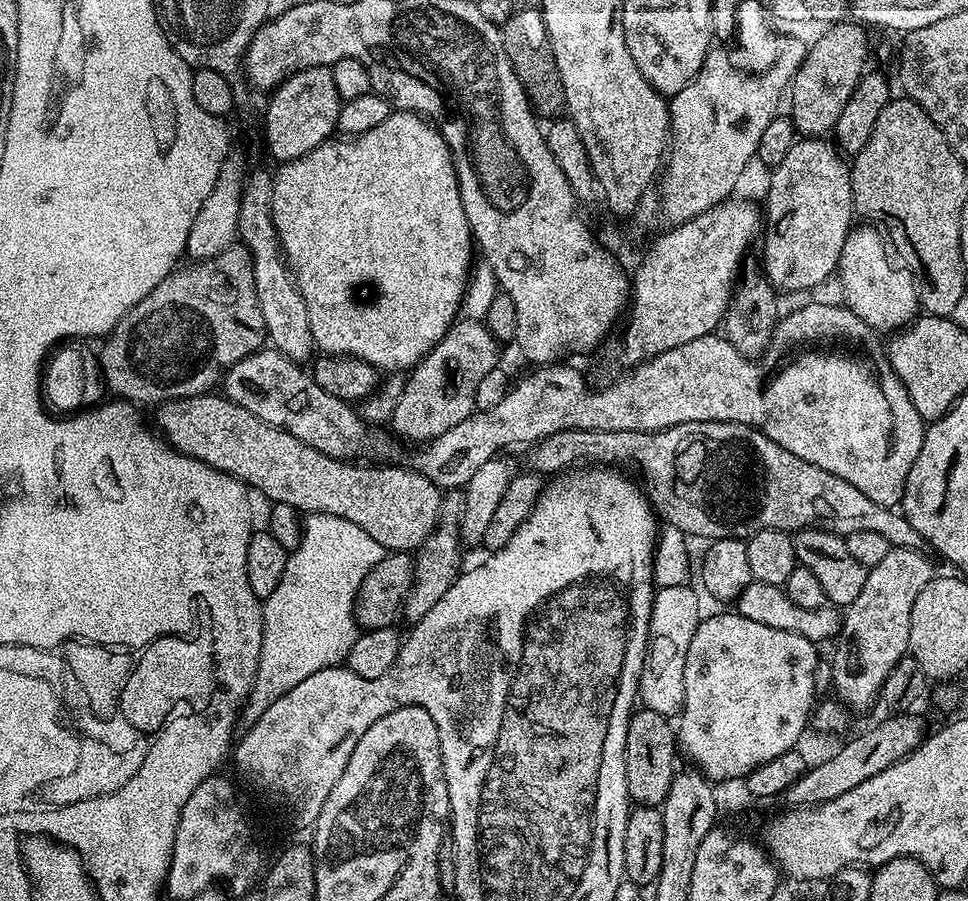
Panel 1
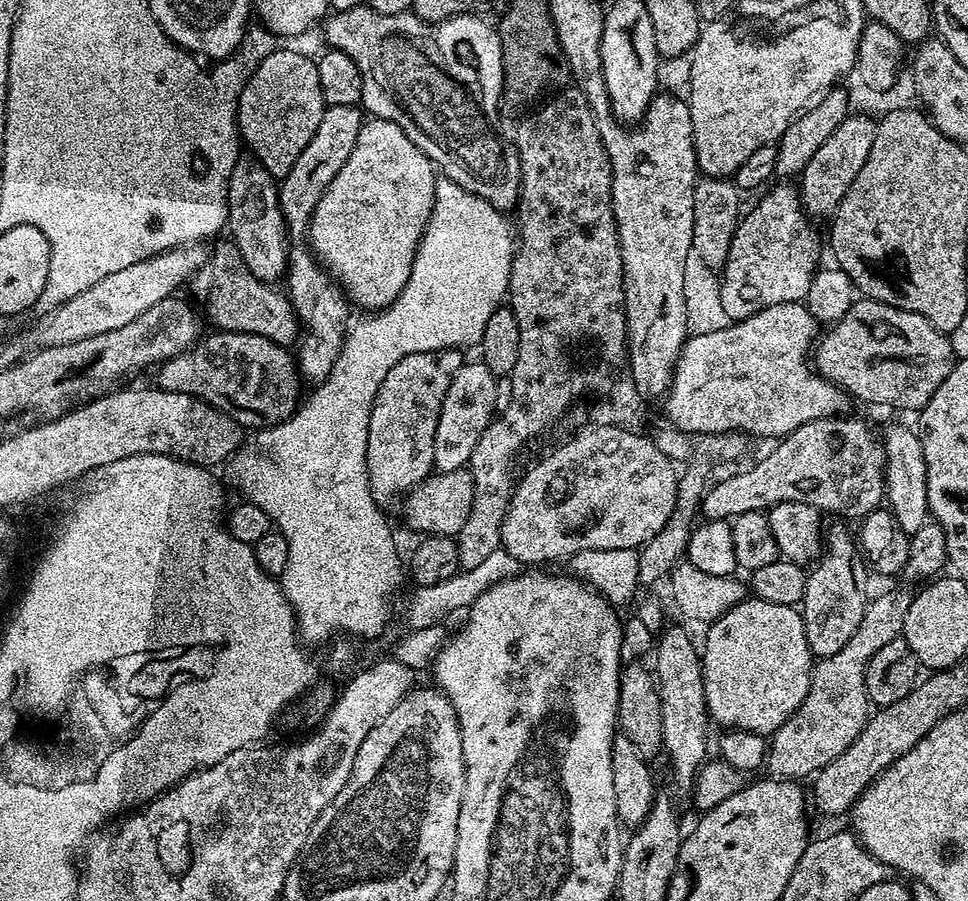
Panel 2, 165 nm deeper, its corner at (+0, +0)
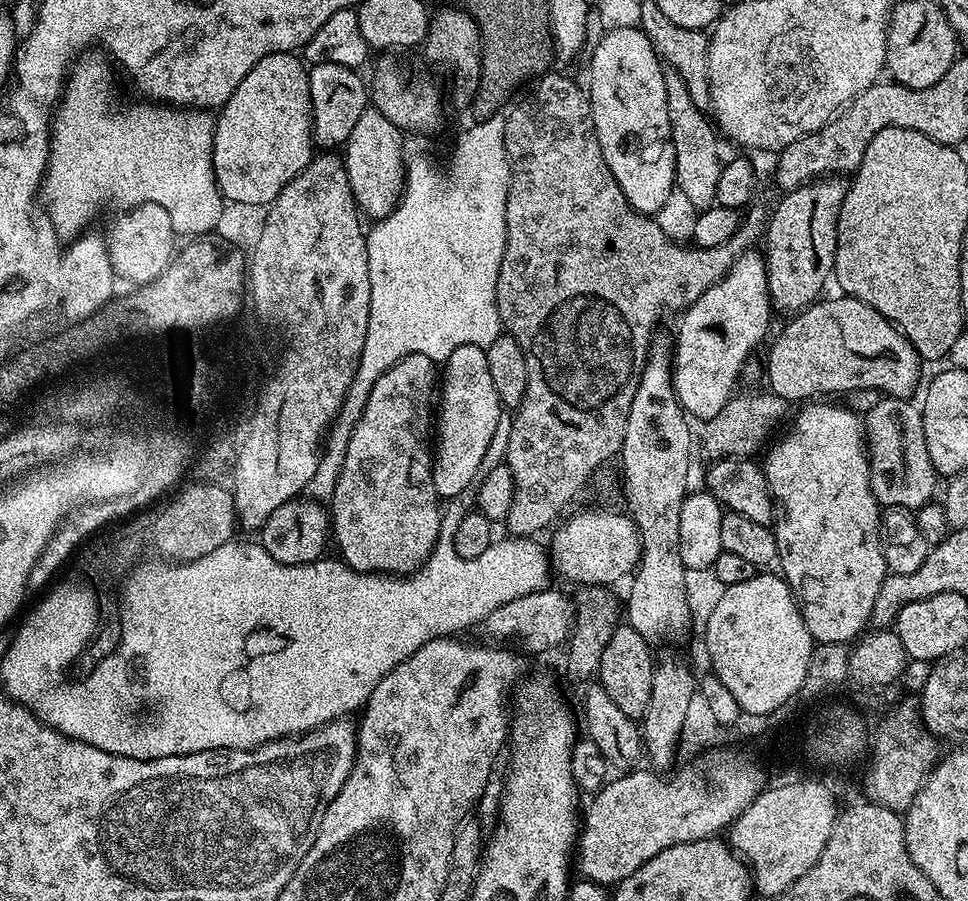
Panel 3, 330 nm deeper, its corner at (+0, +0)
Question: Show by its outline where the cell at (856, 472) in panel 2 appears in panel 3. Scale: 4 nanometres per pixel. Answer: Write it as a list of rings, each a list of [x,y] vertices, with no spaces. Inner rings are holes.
[[[889,396],[878,402],[866,415],[866,448],[870,453],[872,470],[872,493],[882,506],[890,508],[911,508],[919,510],[925,504],[933,503],[938,473],[930,460],[930,450],[926,450],[924,417],[921,409],[911,404],[911,399]]]

